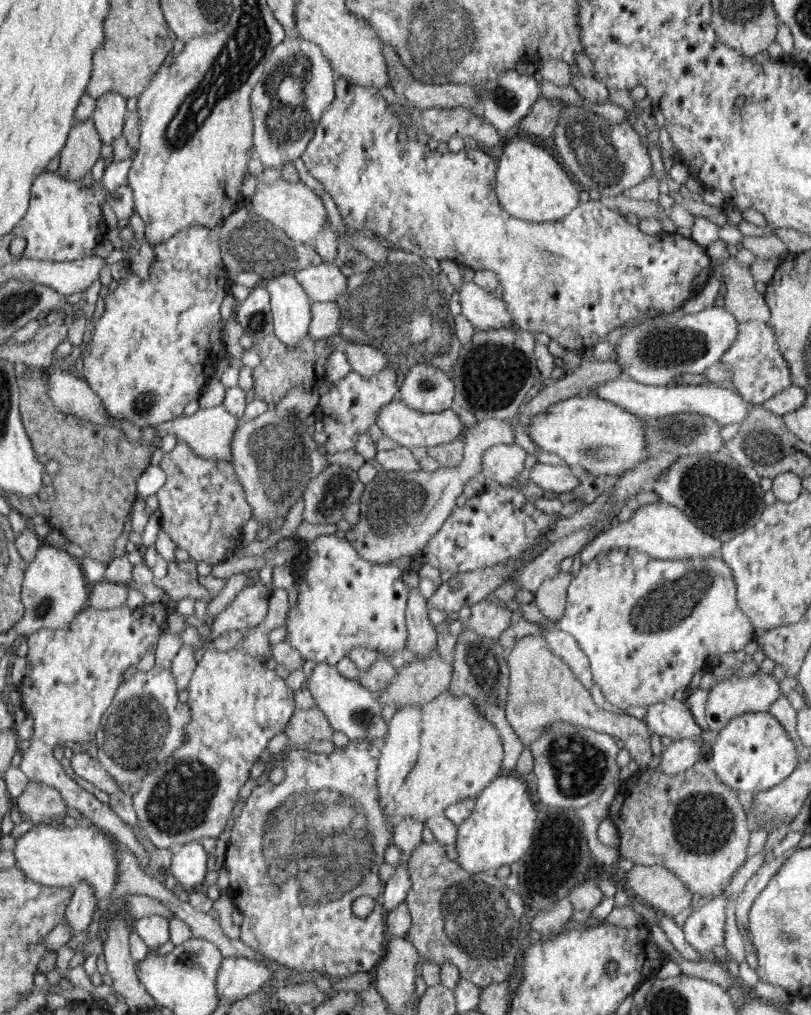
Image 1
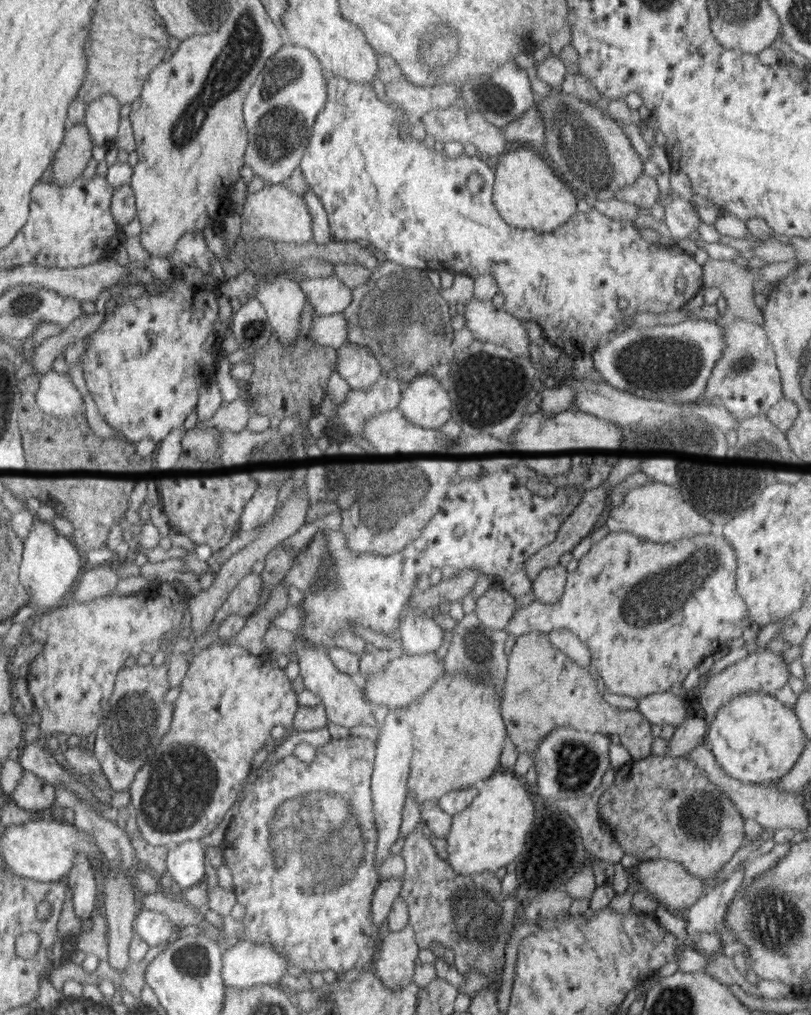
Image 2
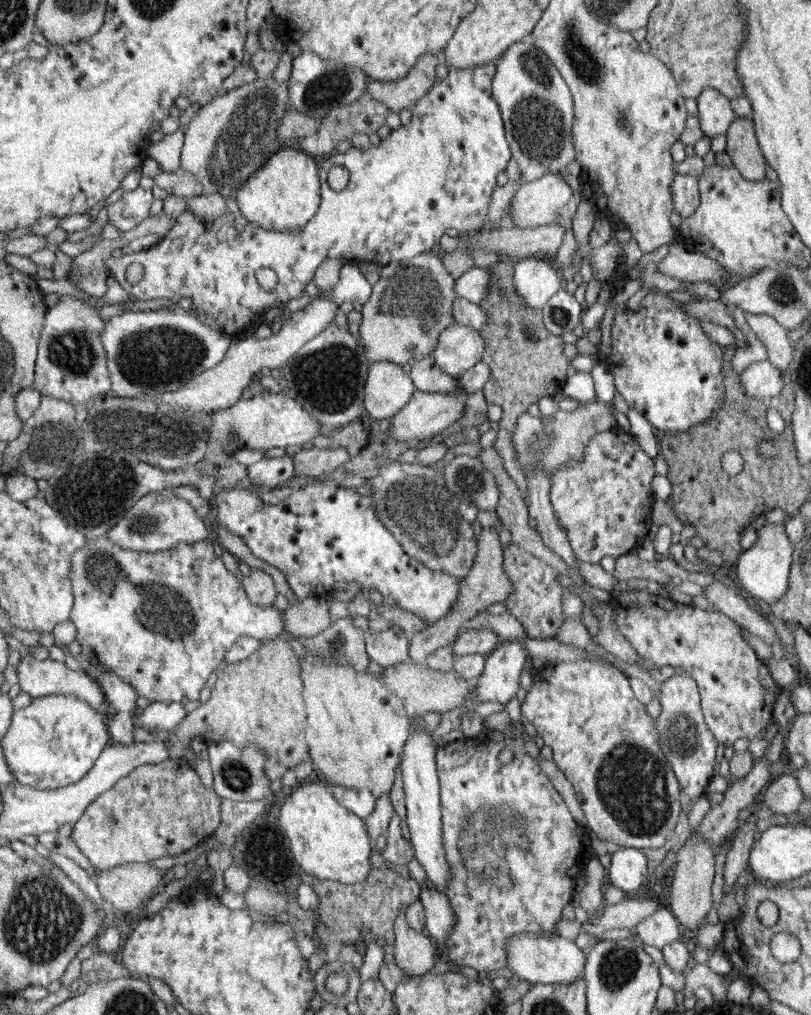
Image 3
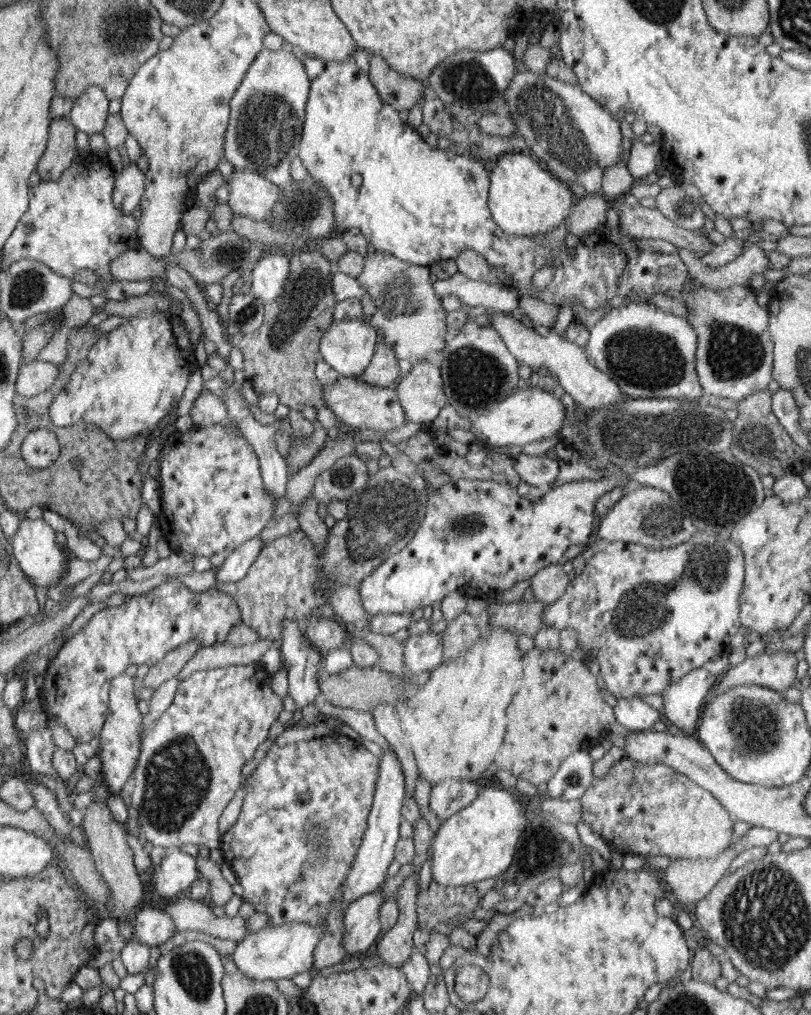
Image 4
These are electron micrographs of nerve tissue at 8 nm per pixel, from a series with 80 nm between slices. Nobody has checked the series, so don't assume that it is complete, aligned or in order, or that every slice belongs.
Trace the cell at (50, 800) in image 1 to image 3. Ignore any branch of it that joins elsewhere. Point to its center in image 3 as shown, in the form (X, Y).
(781, 796)

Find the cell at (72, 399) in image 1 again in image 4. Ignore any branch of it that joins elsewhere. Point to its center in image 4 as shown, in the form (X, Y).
(36, 378)

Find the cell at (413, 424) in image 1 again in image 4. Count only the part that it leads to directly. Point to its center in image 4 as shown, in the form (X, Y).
(369, 408)

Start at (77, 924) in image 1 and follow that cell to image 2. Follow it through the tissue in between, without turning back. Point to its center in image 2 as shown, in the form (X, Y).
(84, 891)

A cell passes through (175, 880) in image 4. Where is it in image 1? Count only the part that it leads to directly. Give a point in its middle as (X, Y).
(189, 866)

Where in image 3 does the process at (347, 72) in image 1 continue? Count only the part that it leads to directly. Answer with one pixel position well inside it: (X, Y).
(505, 12)

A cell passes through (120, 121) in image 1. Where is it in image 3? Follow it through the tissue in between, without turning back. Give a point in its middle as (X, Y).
(714, 113)

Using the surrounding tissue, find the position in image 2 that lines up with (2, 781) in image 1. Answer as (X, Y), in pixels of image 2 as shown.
(2, 775)

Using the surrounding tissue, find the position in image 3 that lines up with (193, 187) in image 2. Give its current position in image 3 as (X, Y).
(617, 180)

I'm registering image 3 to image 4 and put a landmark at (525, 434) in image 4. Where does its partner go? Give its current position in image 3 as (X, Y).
(285, 434)

